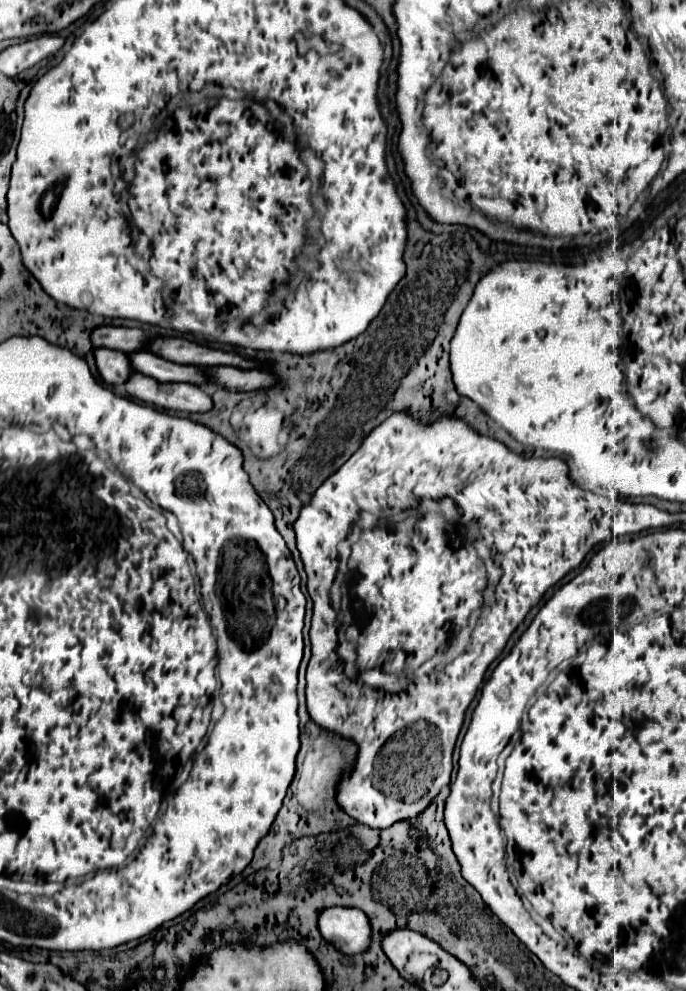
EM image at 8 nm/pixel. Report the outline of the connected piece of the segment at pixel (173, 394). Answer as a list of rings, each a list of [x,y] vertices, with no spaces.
[[[130,373],[124,387],[128,395],[156,409],[204,413],[212,407],[210,395],[194,383],[160,383],[142,373]]]

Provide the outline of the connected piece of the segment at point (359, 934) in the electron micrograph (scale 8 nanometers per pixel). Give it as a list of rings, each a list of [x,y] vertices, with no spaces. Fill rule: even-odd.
[[[330,907],[318,917],[322,937],[344,955],[360,955],[370,949],[372,925],[364,911],[354,907]]]

